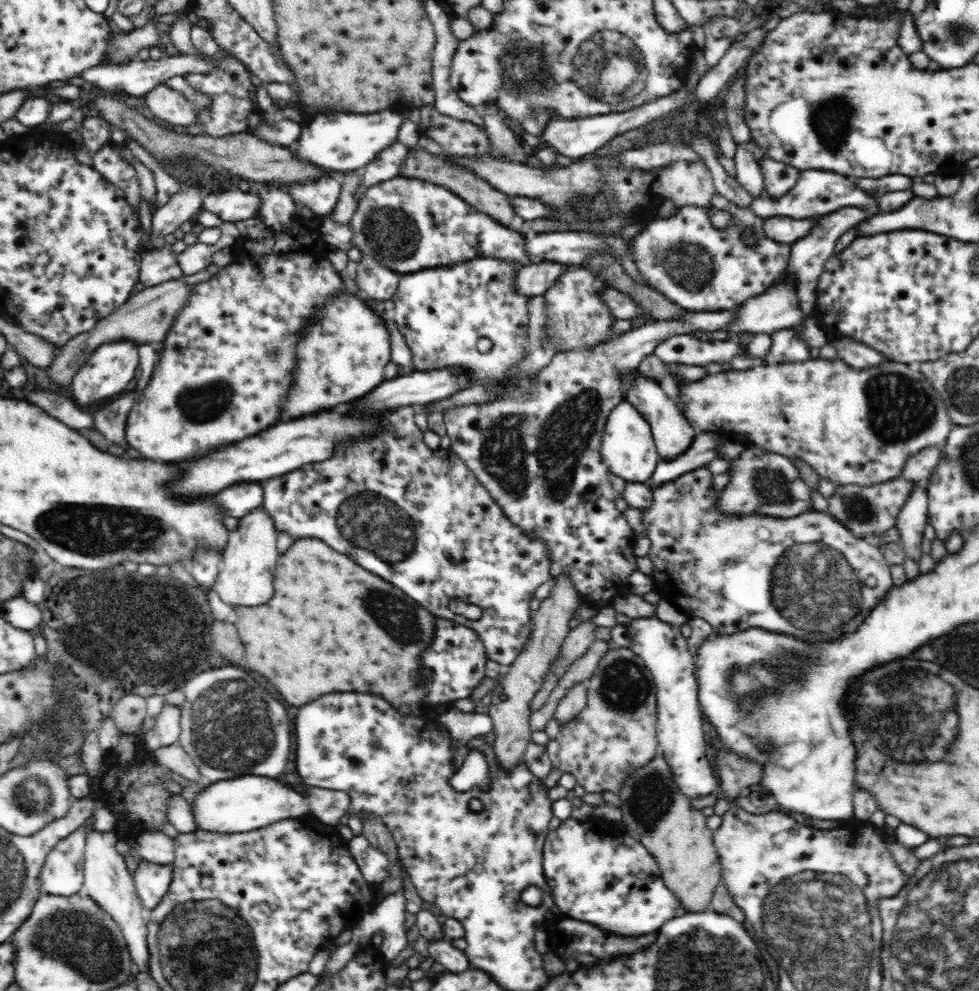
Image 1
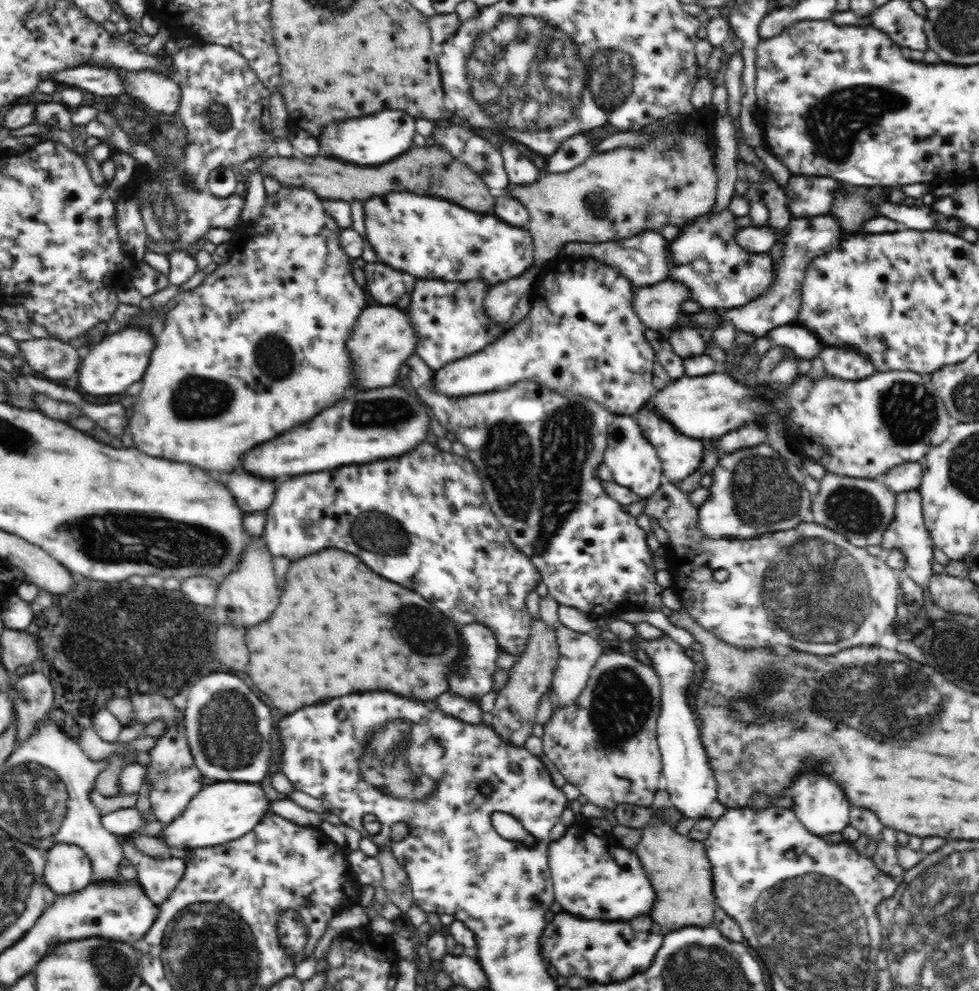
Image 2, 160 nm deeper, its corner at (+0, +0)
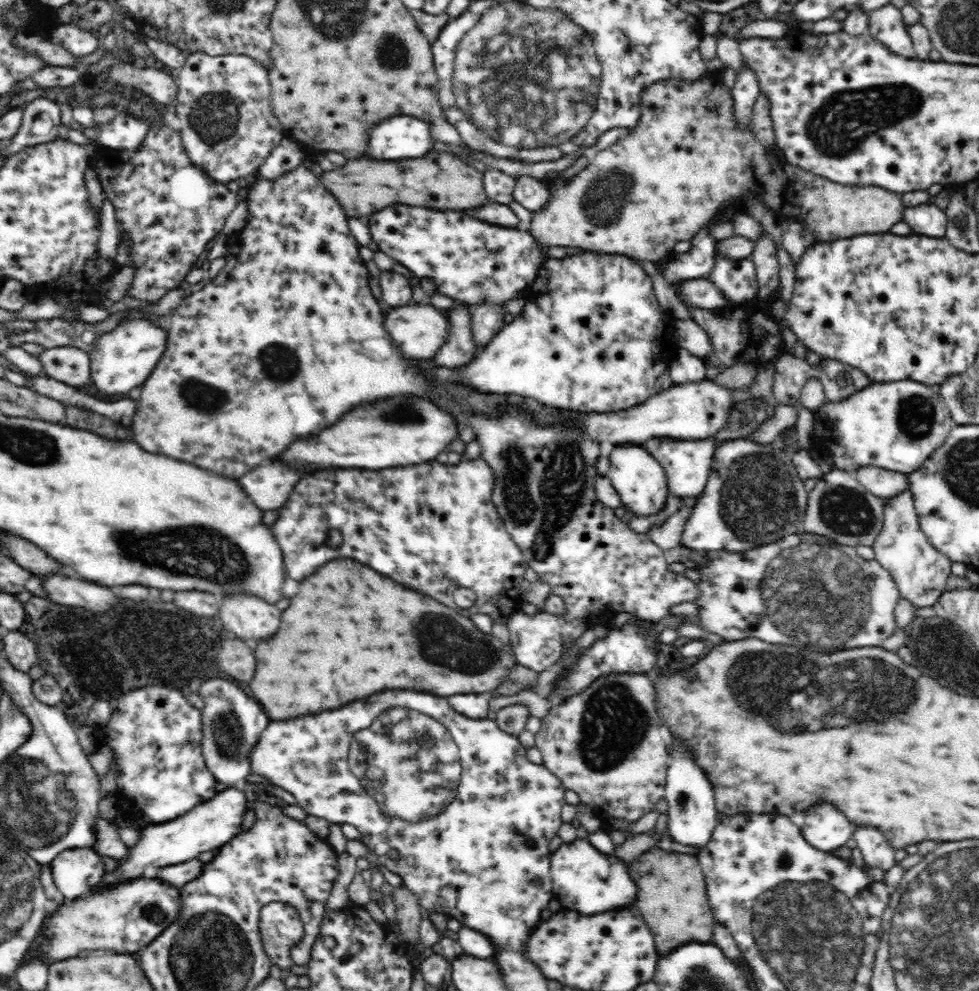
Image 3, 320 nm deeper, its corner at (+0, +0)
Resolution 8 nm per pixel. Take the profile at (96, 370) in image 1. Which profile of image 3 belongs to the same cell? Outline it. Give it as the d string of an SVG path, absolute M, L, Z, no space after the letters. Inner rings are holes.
M130 320L100 335L92 352L89 352L90 377L94 386L106 394L124 394L144 384L164 354L166 334L166 330L149 320Z

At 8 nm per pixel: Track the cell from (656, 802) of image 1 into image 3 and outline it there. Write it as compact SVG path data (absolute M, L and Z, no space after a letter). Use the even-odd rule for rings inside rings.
M653 847L633 857L628 871L637 888L634 907L644 916L646 924L650 924L659 956L672 952L672 948L678 948L688 940L704 944L712 938L716 919L708 902L705 876L696 855Z

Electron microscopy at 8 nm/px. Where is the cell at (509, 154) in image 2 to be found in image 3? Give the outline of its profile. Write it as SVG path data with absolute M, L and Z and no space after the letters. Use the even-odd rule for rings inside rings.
M524 175L514 182L513 196L518 204L522 204L531 213L542 210L548 202L551 187L544 180Z

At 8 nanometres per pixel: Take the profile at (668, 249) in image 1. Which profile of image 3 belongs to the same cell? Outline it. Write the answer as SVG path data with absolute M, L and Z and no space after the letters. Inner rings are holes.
M715 252L715 266L710 280L726 298L728 305L744 306L751 303L758 290L758 274L754 262L741 259L737 262Z

